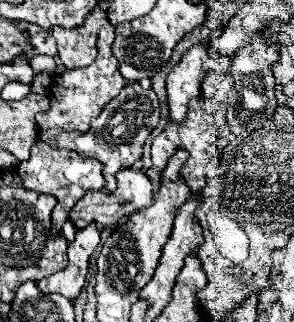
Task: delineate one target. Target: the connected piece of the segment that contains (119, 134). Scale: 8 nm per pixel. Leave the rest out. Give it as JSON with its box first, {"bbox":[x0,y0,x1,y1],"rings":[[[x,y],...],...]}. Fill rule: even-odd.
{"bbox":[41,82,159,192],"rings":[[[129,82],[109,104],[103,106],[101,116],[93,120],[89,132],[83,134],[83,132],[47,130],[47,132],[41,132],[41,138],[47,144],[53,144],[57,148],[69,148],[69,150],[75,150],[79,156],[95,158],[103,162],[105,164],[103,174],[107,182],[105,188],[113,192],[117,188],[115,174],[125,166],[133,166],[141,158],[145,138],[151,134],[157,122],[159,122],[159,102],[153,88],[145,88],[141,82]]]}

